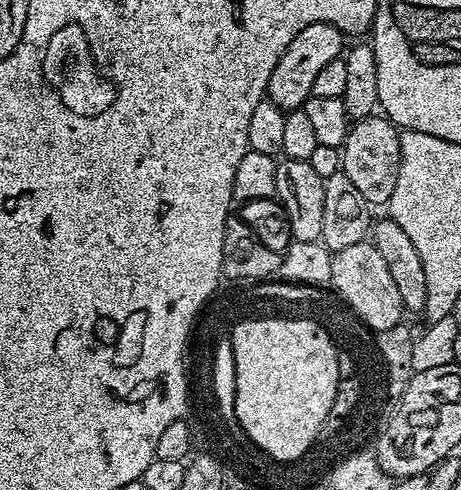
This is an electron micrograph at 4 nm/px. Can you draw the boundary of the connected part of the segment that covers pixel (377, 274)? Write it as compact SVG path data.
M368 240L333 254L329 285L332 292L349 306L354 316L374 334L402 324L404 317L401 316L406 316L407 310L403 299L399 299L395 279L391 279L391 271L383 255L379 255L377 248Z

